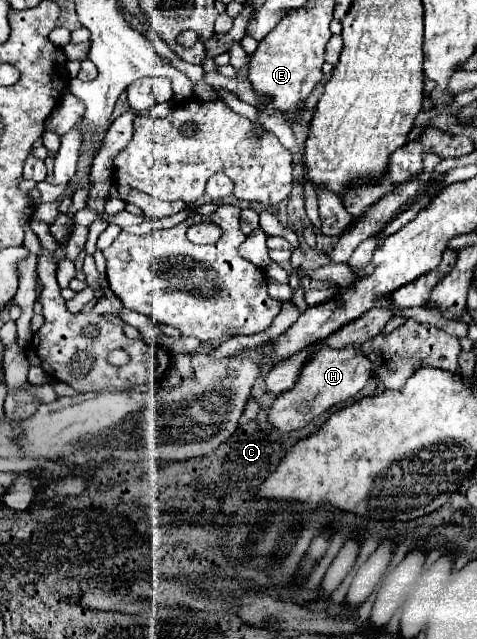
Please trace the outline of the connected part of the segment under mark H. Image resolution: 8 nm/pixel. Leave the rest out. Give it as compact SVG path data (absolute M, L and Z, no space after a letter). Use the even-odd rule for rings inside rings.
M320 347L310 359L306 359L306 367L302 367L298 383L290 391L284 391L276 397L274 405L268 411L268 421L282 433L302 429L332 405L344 403L346 399L354 397L370 377L372 363L370 359L366 359L366 355L362 355L360 347L342 347L342 351L334 347Z

